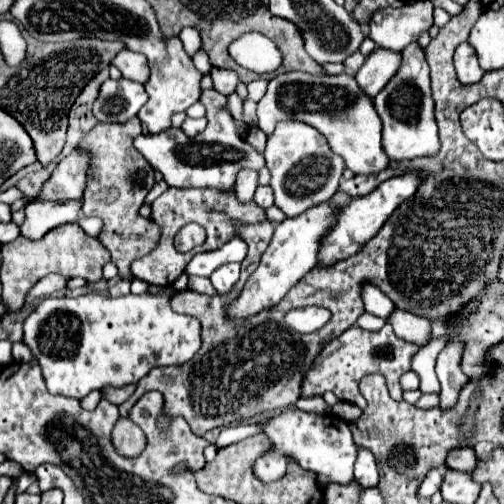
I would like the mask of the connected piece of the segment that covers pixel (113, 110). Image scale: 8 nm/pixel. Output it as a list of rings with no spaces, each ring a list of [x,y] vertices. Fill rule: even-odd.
[[[105,80],[99,88],[99,96],[93,102],[93,116],[99,122],[127,122],[137,116],[141,106],[147,102],[147,92],[143,84],[121,80]]]

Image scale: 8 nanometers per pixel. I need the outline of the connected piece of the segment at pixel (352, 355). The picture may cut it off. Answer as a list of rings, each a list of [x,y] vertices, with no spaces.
[[[385,324],[379,332],[367,332],[359,326],[351,326],[343,336],[335,338],[335,342],[329,342],[323,348],[323,352],[319,354],[319,358],[315,360],[315,364],[307,372],[307,378],[303,380],[303,398],[323,394],[329,390],[339,400],[351,402],[363,410],[367,404],[359,392],[359,380],[367,374],[381,372],[387,378],[391,398],[399,400],[403,394],[399,378],[411,368],[411,358],[417,354],[417,350],[419,350],[417,344],[397,338],[389,324]]]

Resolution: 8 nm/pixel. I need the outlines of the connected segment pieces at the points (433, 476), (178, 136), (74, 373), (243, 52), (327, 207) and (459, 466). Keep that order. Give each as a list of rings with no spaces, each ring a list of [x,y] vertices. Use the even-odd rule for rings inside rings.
[[[435,468],[435,470],[429,470],[429,474],[425,476],[425,480],[419,488],[419,494],[423,498],[431,498],[439,488],[441,488],[441,476],[439,476],[439,470]]]
[[[213,88],[203,90],[199,100],[207,110],[207,130],[197,134],[195,138],[187,138],[177,128],[167,128],[159,134],[141,134],[133,140],[135,150],[163,174],[163,180],[175,188],[205,188],[219,186],[219,190],[235,190],[235,178],[241,168],[263,168],[263,156],[243,138],[237,138],[237,130],[233,124],[233,116],[227,106],[227,98]]]
[[[173,288],[159,294],[119,296],[111,298],[99,292],[89,292],[79,298],[43,298],[23,322],[25,344],[37,358],[49,392],[71,398],[83,398],[91,390],[103,390],[107,386],[123,388],[139,382],[155,366],[183,366],[201,348],[201,324],[197,318],[175,314],[169,306]]]
[[[245,32],[229,46],[229,56],[243,68],[263,74],[273,72],[281,64],[277,46],[259,32]]]
[[[327,200],[317,206],[311,206],[307,212],[295,218],[279,222],[269,248],[261,256],[257,270],[249,276],[241,296],[229,304],[229,310],[227,310],[229,316],[249,318],[249,316],[259,314],[261,310],[273,308],[311,268],[315,268],[321,240],[331,232],[331,228],[335,228],[339,210],[341,206],[335,204],[335,200]]]
[[[453,450],[447,456],[447,466],[453,470],[461,470],[461,472],[471,472],[477,468],[477,454],[475,450]]]

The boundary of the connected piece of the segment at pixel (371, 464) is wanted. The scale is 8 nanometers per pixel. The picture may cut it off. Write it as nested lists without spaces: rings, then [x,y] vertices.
[[[359,448],[359,456],[355,462],[355,482],[359,482],[363,488],[371,488],[377,486],[379,474],[377,474],[377,464],[375,458],[369,450]]]

